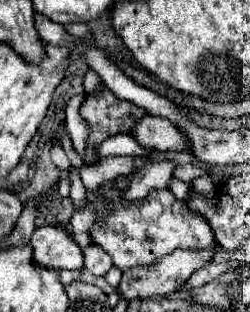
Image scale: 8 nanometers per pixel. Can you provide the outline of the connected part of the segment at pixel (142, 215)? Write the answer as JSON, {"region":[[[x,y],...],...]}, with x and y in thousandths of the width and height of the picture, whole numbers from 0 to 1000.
{"region":[[[400,593],[392,612],[344,612],[344,638],[328,651],[288,651],[296,676],[336,676],[344,663],[376,663],[376,676],[408,663],[424,676],[424,689],[408,702],[392,696],[368,734],[352,734],[352,753],[384,785],[400,785],[416,804],[448,817],[456,849],[488,869],[528,862],[544,849],[608,849],[632,824],[656,824],[712,792],[728,798],[856,792],[856,753],[832,708],[816,708],[808,689],[760,676],[744,644],[704,638],[680,606],[600,612],[592,631],[552,638],[536,651],[504,651],[488,612],[472,638],[432,638],[408,619]]]}

